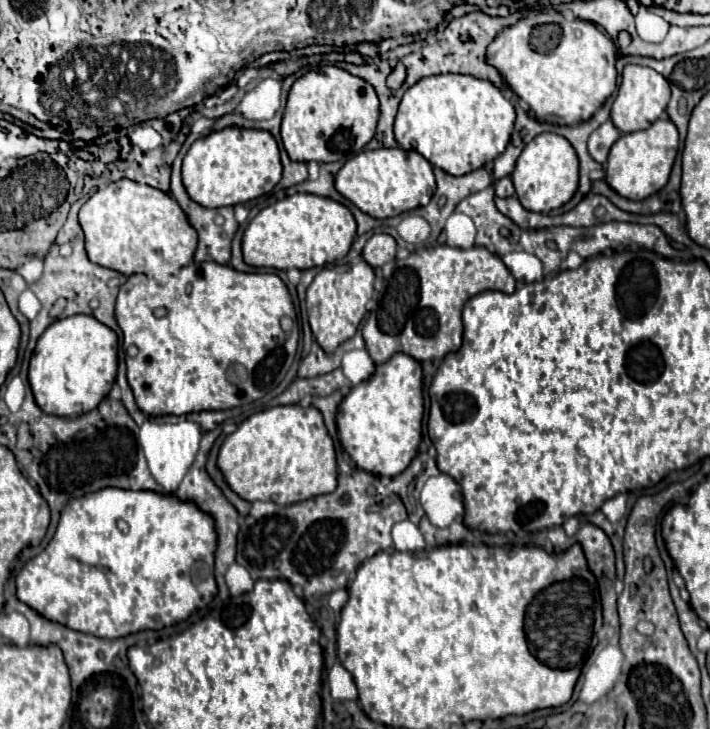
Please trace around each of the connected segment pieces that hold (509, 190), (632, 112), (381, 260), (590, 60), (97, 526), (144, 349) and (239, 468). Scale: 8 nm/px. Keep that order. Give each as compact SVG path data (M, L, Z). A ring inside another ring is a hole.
M511 177L497 179L497 181L495 181L495 193L497 193L497 197L511 197L511 195L515 193L513 183L511 183Z
M625 65L621 87L611 107L611 121L621 133L633 133L633 131L647 129L651 123L655 123L665 113L667 101L669 101L669 83L663 75L659 75L657 71L649 67Z
M377 233L363 247L363 259L371 267L381 267L387 261L393 261L395 259L395 249L397 249L397 243L395 243L395 239L391 235Z
M527 19L517 21L511 27L505 27L489 45L487 61L499 69L509 87L529 103L535 119L557 125L575 125L587 121L615 91L617 71L617 49L615 43L599 31L597 25L581 19L565 21L565 23L541 23L527 29Z
M99 489L97 493L89 493L89 497L73 497L69 505L61 511L61 519L51 543L33 559L29 559L17 575L17 597L19 601L33 607L39 615L63 623L75 631L87 631L97 637L117 639L129 633L145 631L145 629L161 629L173 625L177 621L187 619L197 607L207 607L217 595L217 583L213 577L213 561L217 549L217 533L213 533L213 521L209 521L209 513L201 513L201 509L193 509L193 505L185 505L185 501L177 501L177 497L169 497L163 493L145 493L131 489Z
M215 261L189 263L169 287L147 281L139 273L131 275L119 289L115 315L123 331L123 347L137 347L137 355L127 357L127 379L139 409L151 417L217 411L251 403L283 381L299 343L293 299L279 275L241 273L231 265L217 265ZM159 307L167 307L169 313L155 317Z
M277 405L259 413L253 413L245 419L239 429L227 435L221 445L217 465L223 471L231 489L245 501L273 501L277 505L299 503L323 493L331 493L337 487L337 461L335 445L327 433L319 409L301 407L301 405Z

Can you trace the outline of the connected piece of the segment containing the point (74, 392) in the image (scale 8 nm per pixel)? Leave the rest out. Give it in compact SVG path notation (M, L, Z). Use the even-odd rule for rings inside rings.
M85 313L53 321L39 337L29 363L29 385L37 405L59 417L95 409L111 391L117 375L117 333Z

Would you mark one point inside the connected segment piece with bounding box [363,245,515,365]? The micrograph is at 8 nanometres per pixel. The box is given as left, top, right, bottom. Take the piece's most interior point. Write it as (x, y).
(420, 314)

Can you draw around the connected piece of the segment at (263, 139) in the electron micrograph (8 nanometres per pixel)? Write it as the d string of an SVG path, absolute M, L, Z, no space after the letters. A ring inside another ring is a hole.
M225 127L197 139L183 159L183 183L193 201L203 207L227 207L269 193L281 179L277 141L263 129Z

